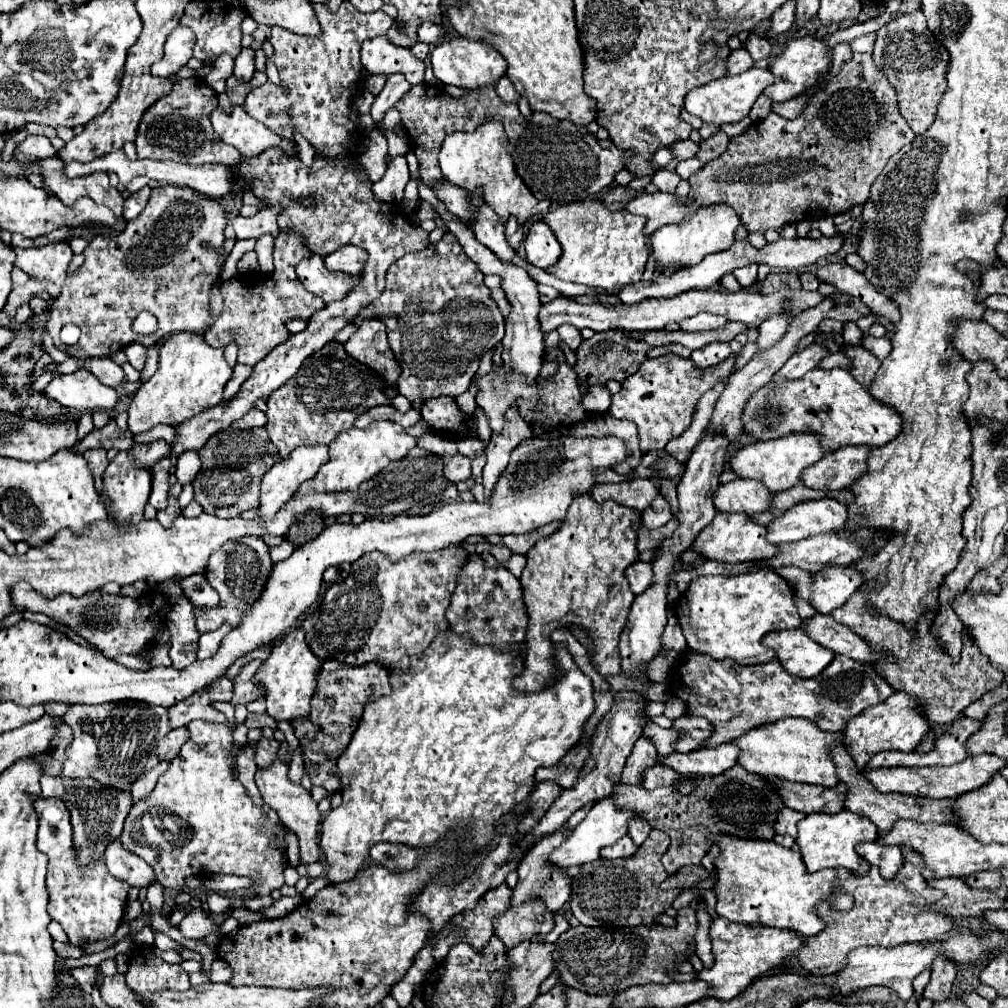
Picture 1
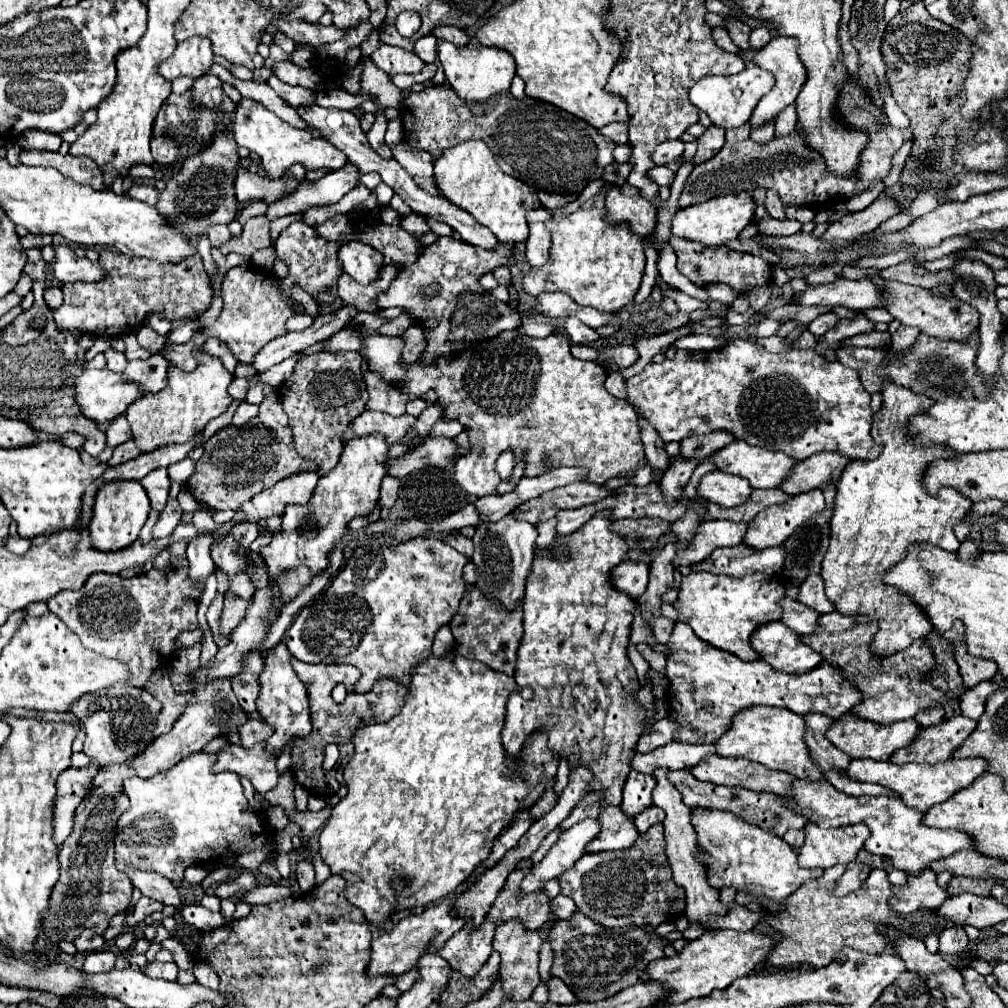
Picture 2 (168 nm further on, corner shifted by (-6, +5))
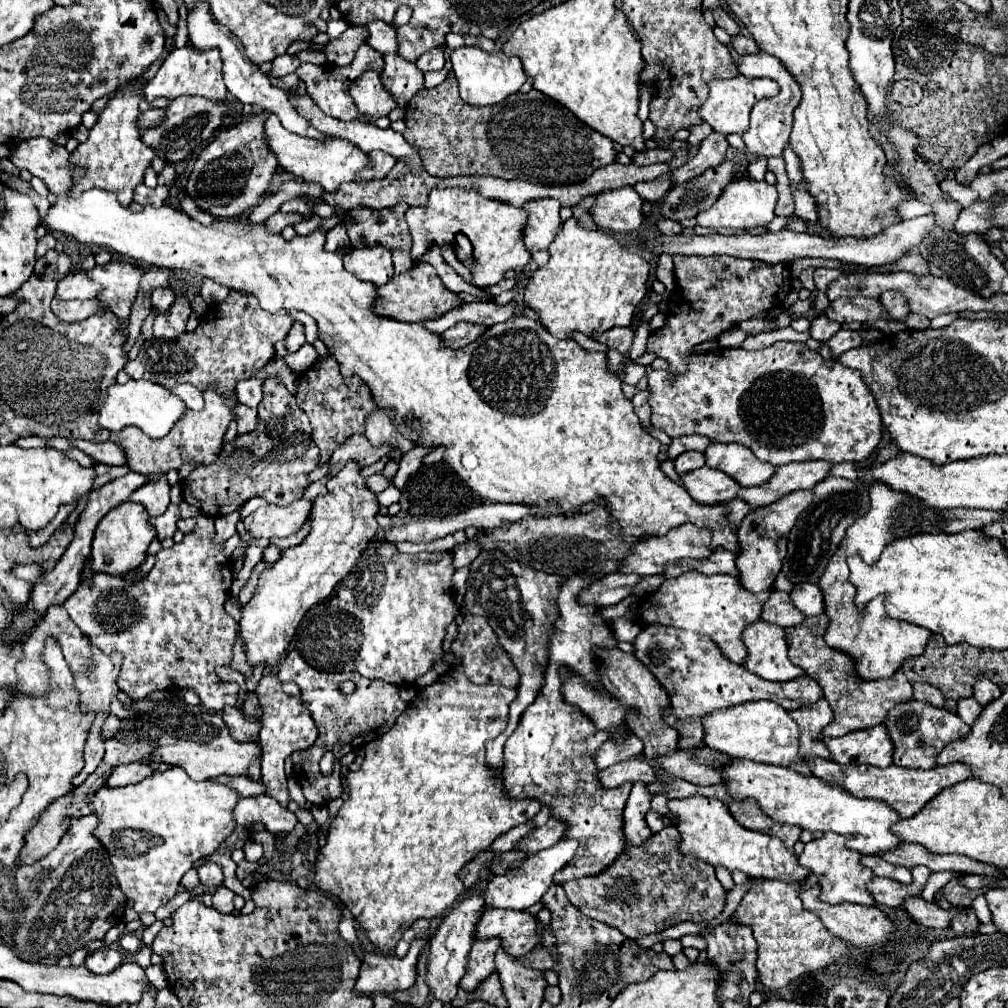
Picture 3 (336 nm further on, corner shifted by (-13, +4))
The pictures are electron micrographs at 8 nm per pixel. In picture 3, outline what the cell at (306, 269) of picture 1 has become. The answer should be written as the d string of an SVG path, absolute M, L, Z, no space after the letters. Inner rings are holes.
M420 261L412 269L404 273L396 273L386 285L380 287L380 293L374 299L374 311L382 317L390 317L396 321L406 321L406 323L422 323L426 319L434 319L436 315L442 315L454 307L460 305L460 299L456 293L448 291L440 277L436 275L434 267Z

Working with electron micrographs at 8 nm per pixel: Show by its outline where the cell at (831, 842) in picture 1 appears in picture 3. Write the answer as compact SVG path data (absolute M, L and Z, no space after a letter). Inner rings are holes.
M824 833L822 839L814 839L810 843L806 843L802 855L798 855L798 863L802 863L804 867L810 867L812 873L816 875L824 875L824 879L820 881L822 887L822 901L836 905L836 903L860 903L866 907L874 907L874 897L868 891L868 883L874 879L874 871L866 869L860 865L860 853L854 849L848 849L846 843L850 841L850 835L838 835L838 833Z

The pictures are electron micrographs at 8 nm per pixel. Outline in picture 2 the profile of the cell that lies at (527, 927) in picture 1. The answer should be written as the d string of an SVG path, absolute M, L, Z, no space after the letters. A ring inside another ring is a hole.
M509 920L497 926L495 930L495 940L493 940L493 950L499 952L501 956L501 986L505 992L507 1000L529 1000L533 990L539 986L539 972L537 972L537 964L539 964L539 948L543 944L541 932L535 930L525 930L521 926L519 920Z

